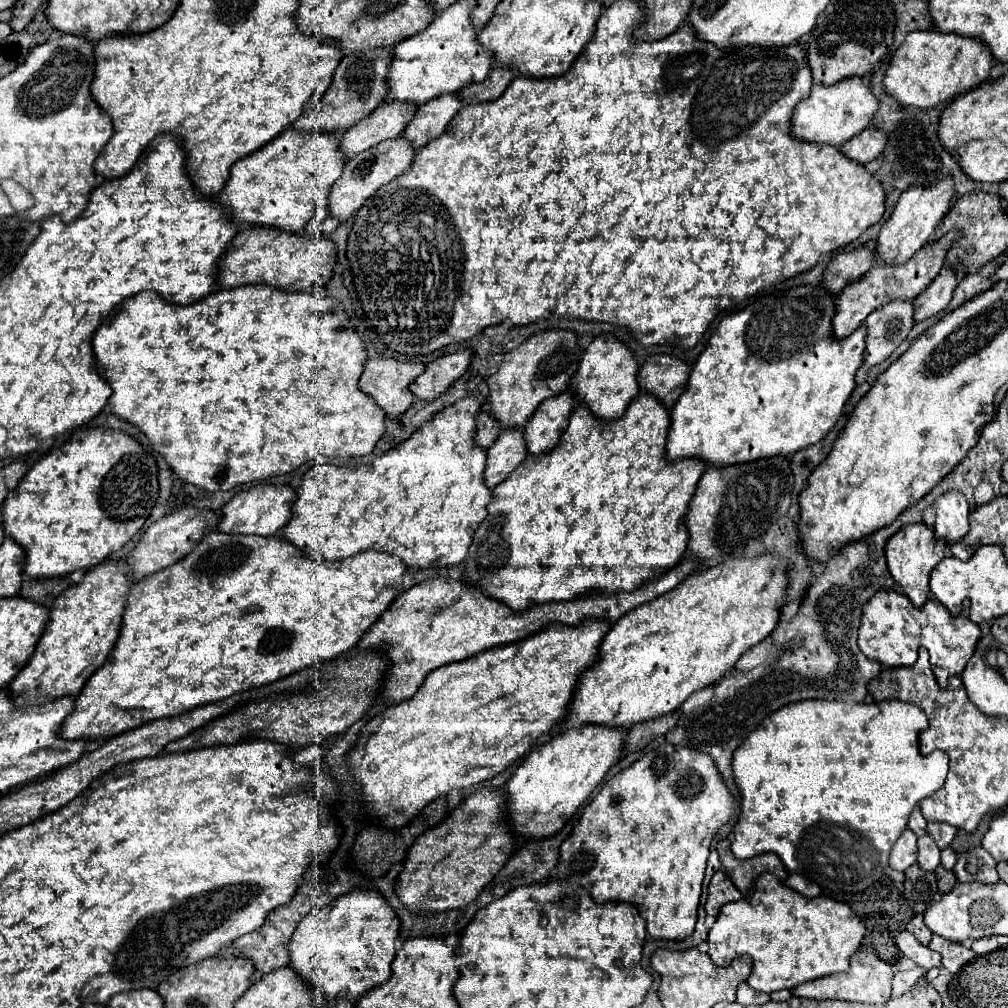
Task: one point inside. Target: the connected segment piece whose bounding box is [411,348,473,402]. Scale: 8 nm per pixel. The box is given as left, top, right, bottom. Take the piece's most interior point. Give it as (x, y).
(441, 373)

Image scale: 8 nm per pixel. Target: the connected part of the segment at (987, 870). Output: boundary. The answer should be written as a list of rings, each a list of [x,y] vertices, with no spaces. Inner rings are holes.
[[[981,846],[959,854],[953,872],[957,874],[959,882],[981,882],[981,884],[995,884],[999,882],[997,876],[997,862],[995,858]]]

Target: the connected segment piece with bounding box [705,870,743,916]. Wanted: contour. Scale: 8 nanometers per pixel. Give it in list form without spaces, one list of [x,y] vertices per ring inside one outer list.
[[[717,870],[715,876],[711,878],[711,884],[709,884],[705,912],[709,916],[717,916],[721,906],[725,906],[727,902],[733,902],[733,900],[741,900],[741,898],[743,898],[743,894],[733,886],[731,878],[723,870]]]

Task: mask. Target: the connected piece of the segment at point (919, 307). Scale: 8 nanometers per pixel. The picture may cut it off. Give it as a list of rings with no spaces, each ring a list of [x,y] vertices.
[[[943,268],[939,272],[939,276],[933,280],[931,286],[927,286],[927,290],[923,290],[917,298],[915,298],[915,320],[925,320],[937,312],[941,312],[949,300],[953,298],[953,292],[957,288],[957,278],[955,272],[951,272],[951,268]]]

